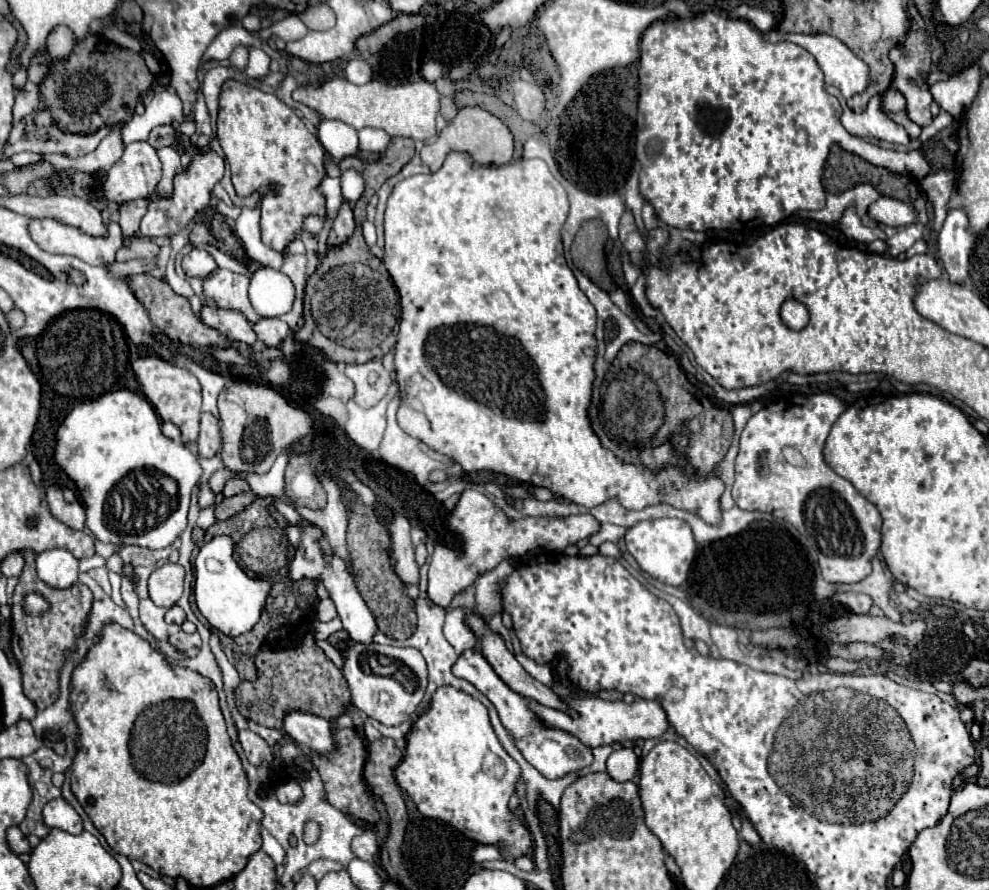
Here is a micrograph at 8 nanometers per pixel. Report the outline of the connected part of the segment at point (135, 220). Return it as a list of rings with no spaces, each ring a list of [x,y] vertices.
[[[141,198],[141,200],[121,204],[121,208],[119,208],[119,225],[122,230],[124,245],[128,246],[131,238],[135,237],[135,232],[139,230],[141,218],[147,212],[149,202],[151,200]]]

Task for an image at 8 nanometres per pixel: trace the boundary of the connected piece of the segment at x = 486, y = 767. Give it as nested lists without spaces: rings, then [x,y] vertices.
[[[441,686],[433,694],[431,708],[413,724],[411,734],[407,738],[403,762],[395,770],[397,784],[413,798],[417,810],[423,816],[443,820],[455,826],[467,838],[479,844],[495,846],[497,850],[513,854],[517,858],[533,848],[531,832],[527,830],[523,820],[517,814],[513,814],[507,806],[519,776],[521,776],[519,764],[503,750],[503,746],[499,746],[499,740],[491,730],[487,708],[473,696],[455,690],[451,686]]]

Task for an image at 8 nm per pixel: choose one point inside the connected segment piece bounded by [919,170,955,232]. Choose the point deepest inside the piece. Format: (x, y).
(939, 187)

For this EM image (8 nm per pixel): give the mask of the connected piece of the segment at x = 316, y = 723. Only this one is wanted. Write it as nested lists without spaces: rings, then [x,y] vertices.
[[[291,712],[285,716],[285,732],[303,748],[327,756],[333,750],[333,728],[329,720],[307,714],[307,712]]]

